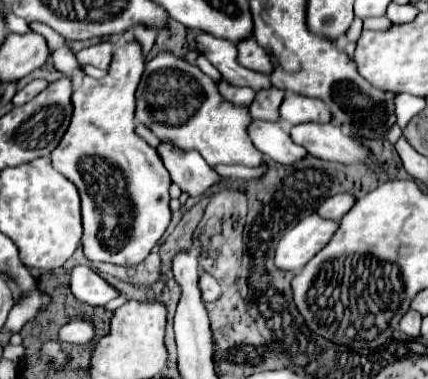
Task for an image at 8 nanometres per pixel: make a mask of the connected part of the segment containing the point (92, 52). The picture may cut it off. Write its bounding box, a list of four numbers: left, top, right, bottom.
[77,42,113,70]

